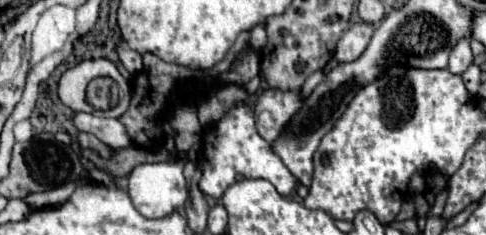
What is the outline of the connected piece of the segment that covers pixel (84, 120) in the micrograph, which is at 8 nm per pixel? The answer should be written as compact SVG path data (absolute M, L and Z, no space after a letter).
M75 112L73 124L77 126L77 130L91 132L101 142L105 142L107 146L111 146L115 150L127 148L131 144L129 136L125 132L125 126L119 120L115 120L115 118L99 118L99 116L93 116L93 114Z

